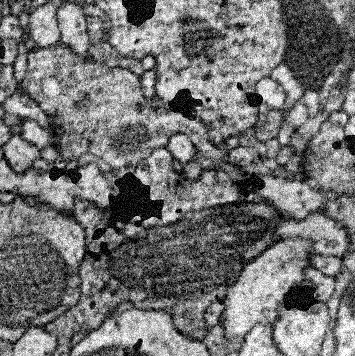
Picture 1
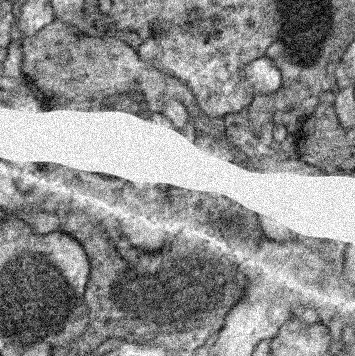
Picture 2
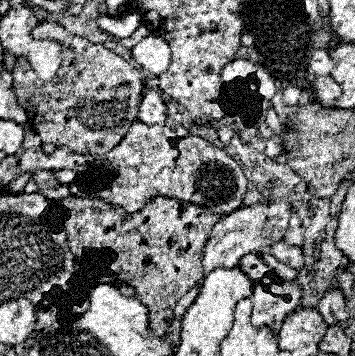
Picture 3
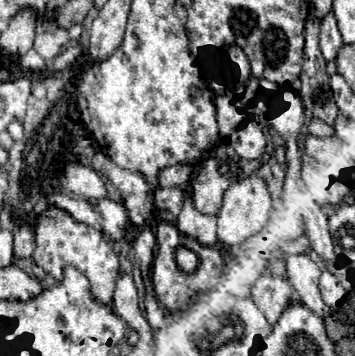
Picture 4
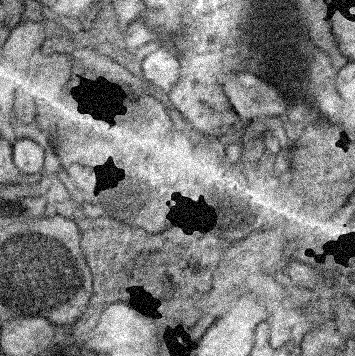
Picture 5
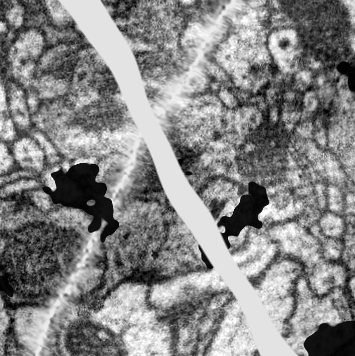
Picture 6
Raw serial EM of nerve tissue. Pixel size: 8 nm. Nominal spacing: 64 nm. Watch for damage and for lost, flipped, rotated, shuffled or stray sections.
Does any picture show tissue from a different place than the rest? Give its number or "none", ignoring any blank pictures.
4

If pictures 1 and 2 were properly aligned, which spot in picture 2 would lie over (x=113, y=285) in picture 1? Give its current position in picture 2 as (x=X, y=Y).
(x=115, y=317)

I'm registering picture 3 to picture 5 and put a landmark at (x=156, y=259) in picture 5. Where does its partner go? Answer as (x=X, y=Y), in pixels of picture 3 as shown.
(x=136, y=238)

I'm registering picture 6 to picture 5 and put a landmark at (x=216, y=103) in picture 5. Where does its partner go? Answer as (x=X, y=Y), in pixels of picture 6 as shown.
(x=260, y=62)

